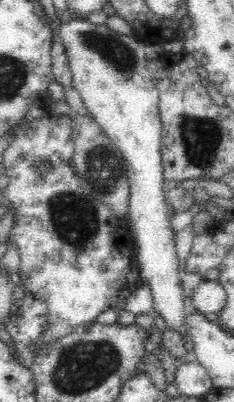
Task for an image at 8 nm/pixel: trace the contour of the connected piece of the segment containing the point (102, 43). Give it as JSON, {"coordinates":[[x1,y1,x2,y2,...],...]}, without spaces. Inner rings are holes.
{"coordinates":[[74,17,71,21,60,25,60,40,66,50,68,65,73,79,73,87,80,93,88,114,99,124,105,135,111,140,112,145,122,152,128,175,128,219,134,245,137,251,136,261,141,281,147,281,153,297,154,308,158,311,167,327,172,327,183,335,184,341,191,339,187,333,185,322,185,301,183,290,180,287,178,275,178,259,176,256,174,231,169,228,168,202,162,186,166,179,163,178,161,166,161,121,159,113,159,91,154,85,152,74,147,68,145,44,134,35,120,34,106,26,94,24,89,19]]}

